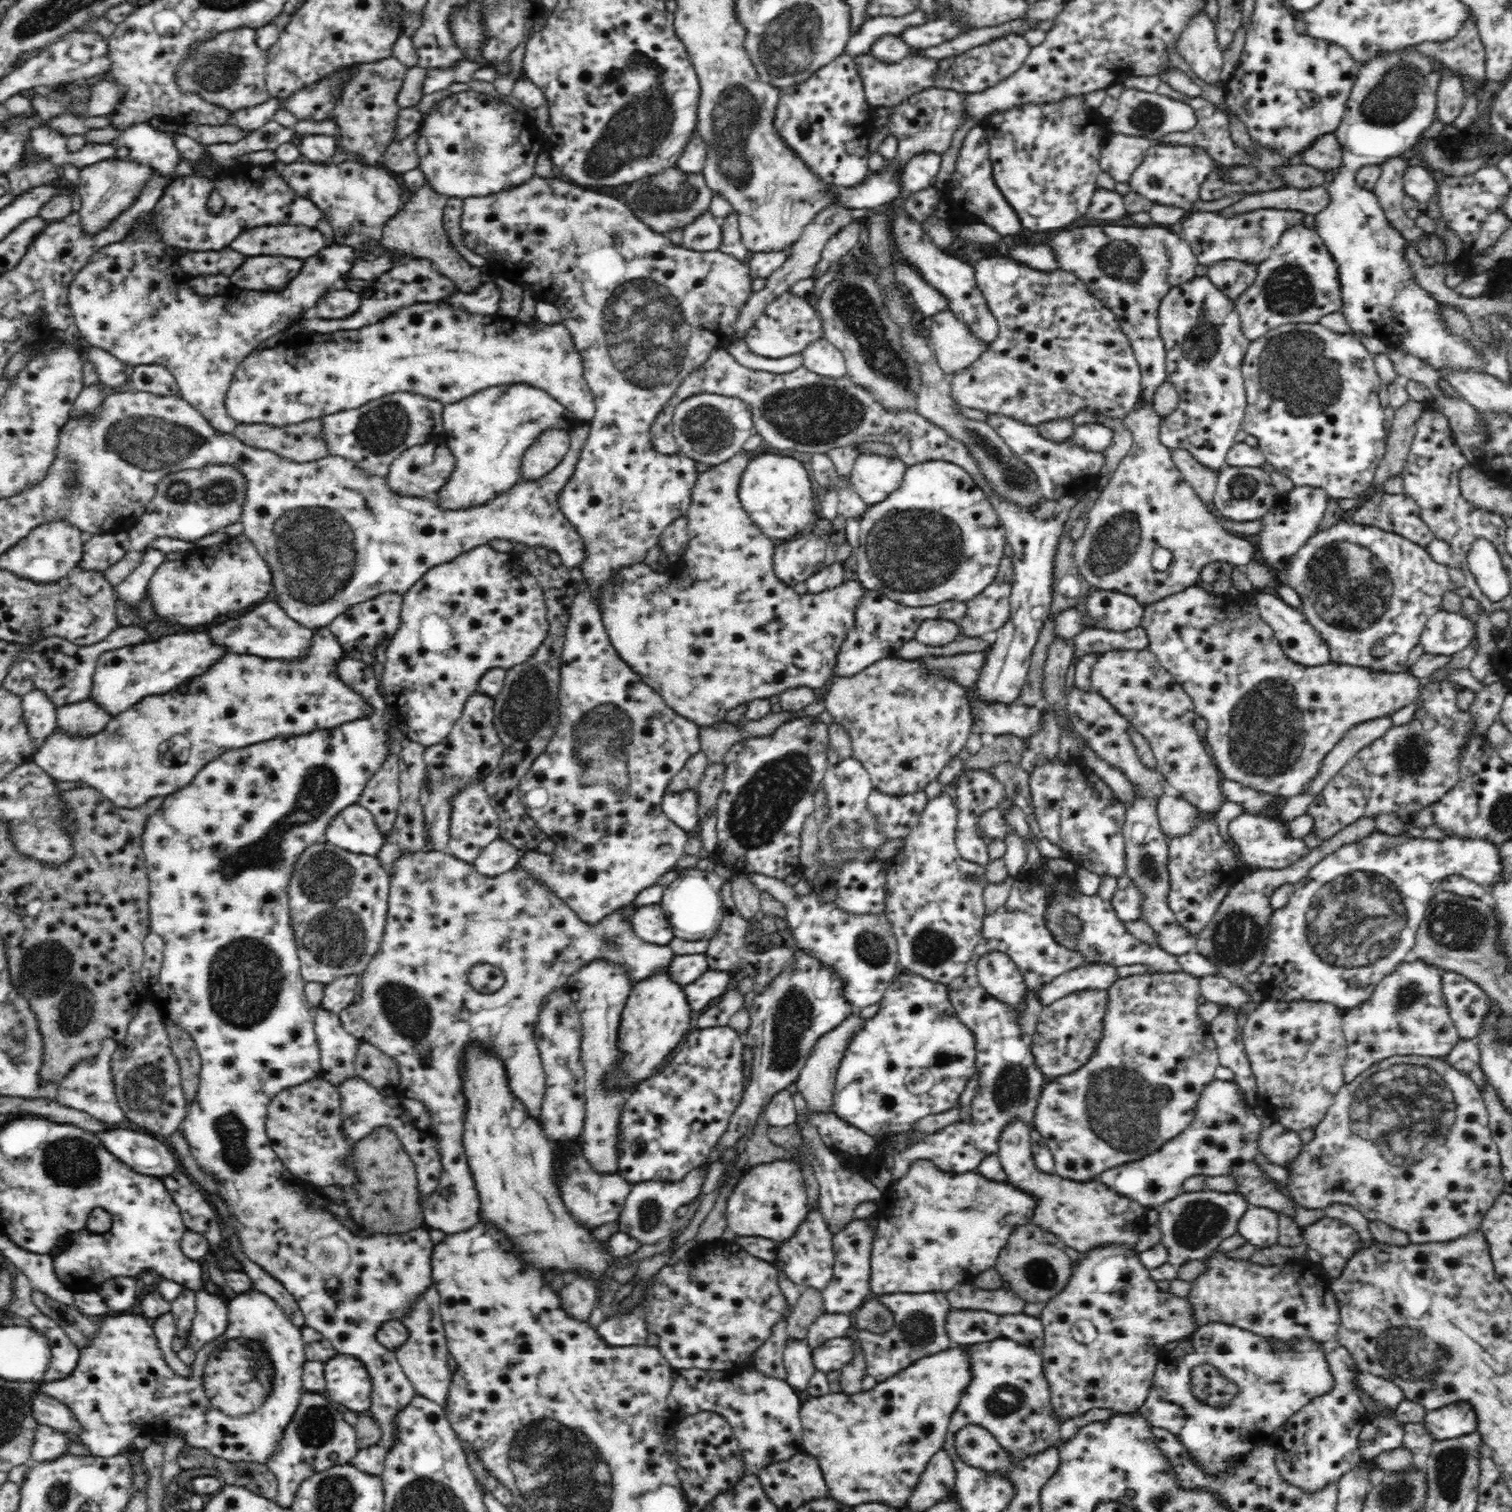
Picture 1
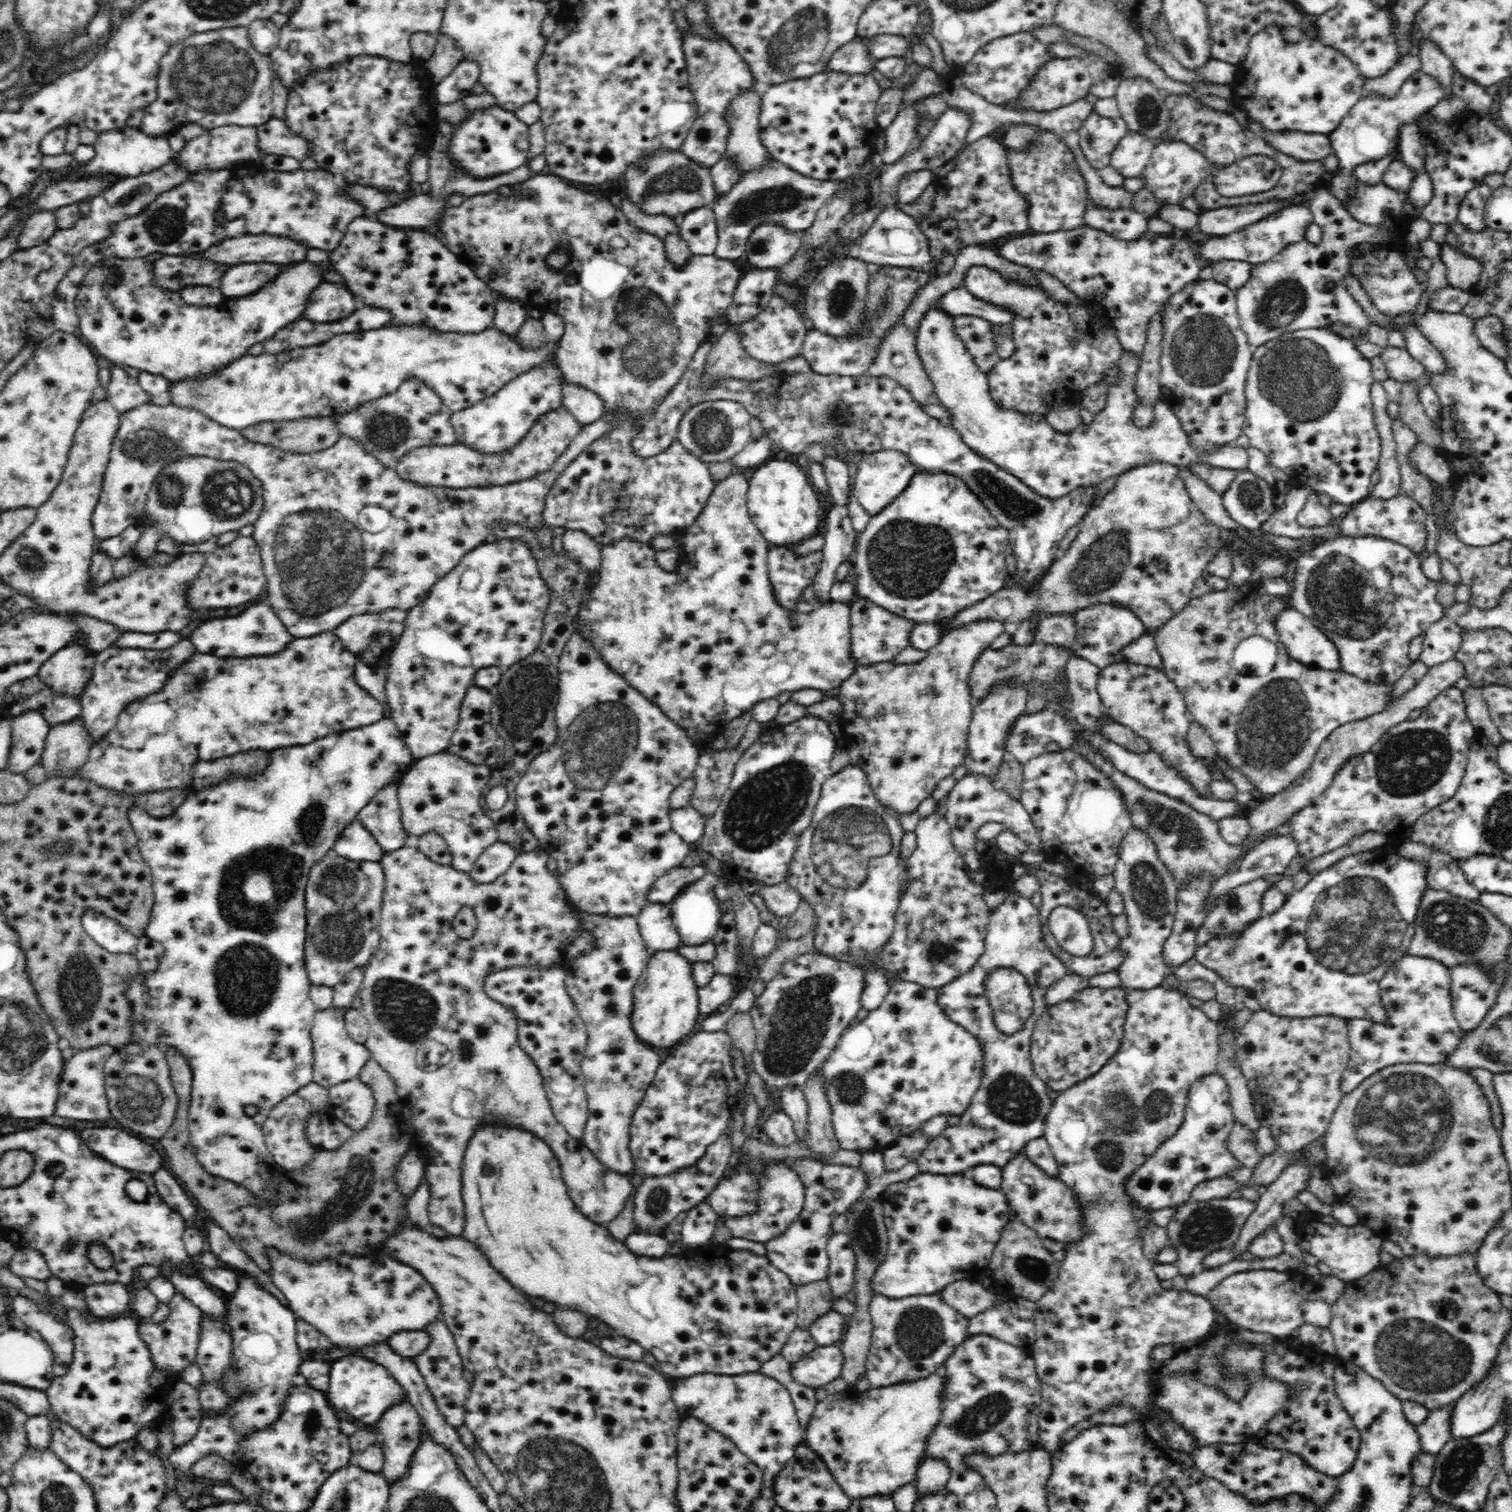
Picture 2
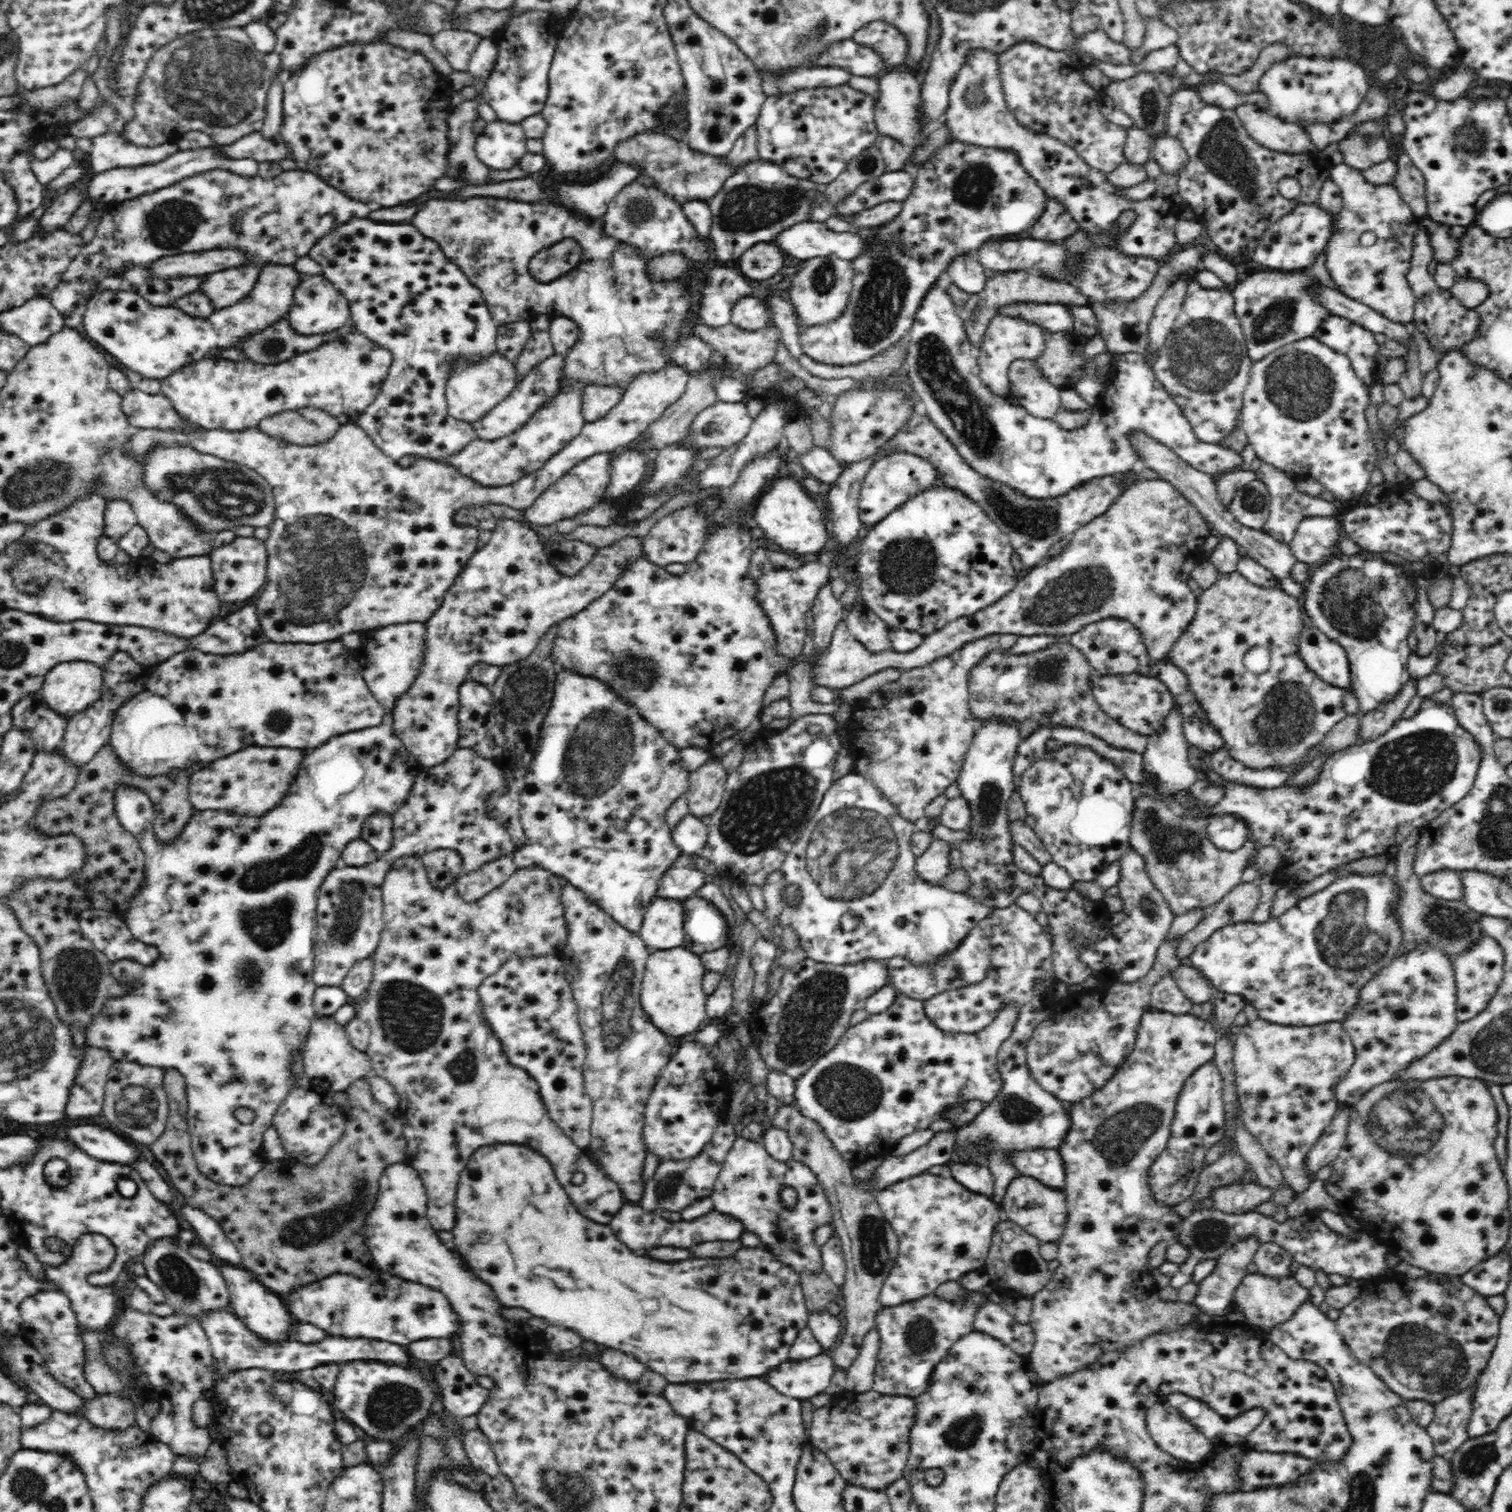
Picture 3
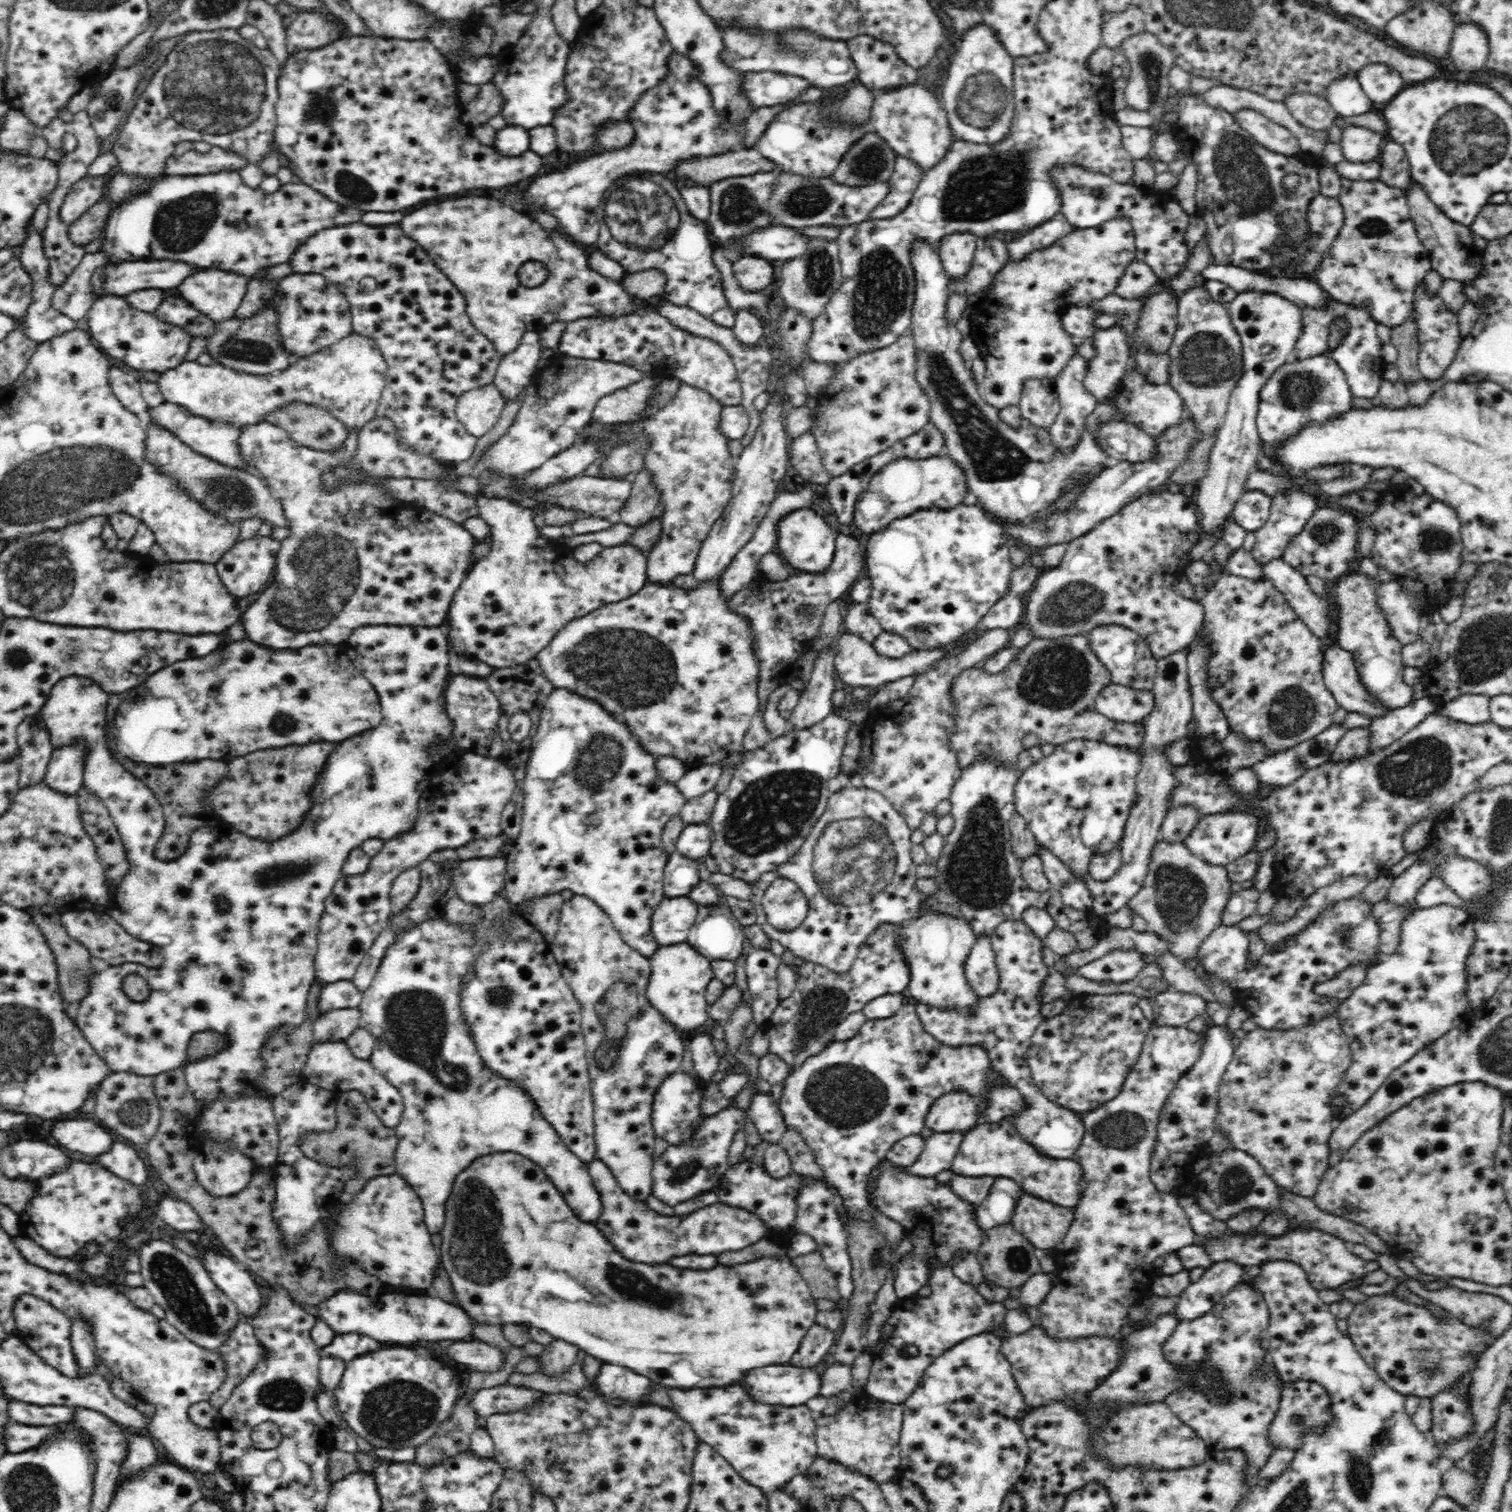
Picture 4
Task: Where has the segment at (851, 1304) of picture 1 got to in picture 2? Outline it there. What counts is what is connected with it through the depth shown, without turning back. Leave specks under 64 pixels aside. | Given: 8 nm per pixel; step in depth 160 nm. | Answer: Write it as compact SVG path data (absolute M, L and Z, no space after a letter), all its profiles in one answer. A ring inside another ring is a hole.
M843 1231L834 1233L827 1242L827 1254L830 1260L827 1281L832 1287L832 1292L842 1298L847 1292L852 1292L854 1286L854 1266L856 1258L850 1237Z

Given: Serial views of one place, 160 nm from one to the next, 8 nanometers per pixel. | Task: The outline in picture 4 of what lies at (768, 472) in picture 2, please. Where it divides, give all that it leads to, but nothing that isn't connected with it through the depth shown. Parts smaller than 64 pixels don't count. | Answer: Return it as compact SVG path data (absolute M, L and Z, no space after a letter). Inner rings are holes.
M812 510L788 513L777 524L776 552L798 572L825 573L835 555L836 532Z

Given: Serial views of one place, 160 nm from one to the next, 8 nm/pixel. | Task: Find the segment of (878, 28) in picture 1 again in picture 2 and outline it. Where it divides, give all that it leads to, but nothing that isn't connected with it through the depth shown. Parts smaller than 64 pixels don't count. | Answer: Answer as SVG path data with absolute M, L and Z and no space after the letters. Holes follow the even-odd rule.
M856 36L848 44L836 50L830 58L826 70L836 73L868 74L874 71L870 55L866 51L867 38Z

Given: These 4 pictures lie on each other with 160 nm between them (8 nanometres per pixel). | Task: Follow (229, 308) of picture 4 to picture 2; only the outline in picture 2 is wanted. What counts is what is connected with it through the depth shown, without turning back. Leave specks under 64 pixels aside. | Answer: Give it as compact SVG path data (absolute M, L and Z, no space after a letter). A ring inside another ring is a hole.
M238 263L217 282L224 299L242 298L256 293L282 271L280 263Z

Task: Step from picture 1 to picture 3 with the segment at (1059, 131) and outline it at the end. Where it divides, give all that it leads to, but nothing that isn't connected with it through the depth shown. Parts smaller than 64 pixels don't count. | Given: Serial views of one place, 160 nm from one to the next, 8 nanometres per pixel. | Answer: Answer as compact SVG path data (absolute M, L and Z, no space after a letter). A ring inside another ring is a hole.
M1048 199L1046 208L1041 215L1030 230L1030 239L1060 243L1080 230L1068 211L1053 199Z

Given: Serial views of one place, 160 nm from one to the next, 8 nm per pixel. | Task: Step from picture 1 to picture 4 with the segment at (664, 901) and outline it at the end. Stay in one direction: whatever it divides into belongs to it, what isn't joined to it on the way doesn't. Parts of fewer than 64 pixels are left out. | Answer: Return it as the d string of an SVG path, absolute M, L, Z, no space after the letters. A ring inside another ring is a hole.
M727 904L699 905L698 918L690 927L687 943L711 961L732 961L734 964L743 956L743 926L734 918Z

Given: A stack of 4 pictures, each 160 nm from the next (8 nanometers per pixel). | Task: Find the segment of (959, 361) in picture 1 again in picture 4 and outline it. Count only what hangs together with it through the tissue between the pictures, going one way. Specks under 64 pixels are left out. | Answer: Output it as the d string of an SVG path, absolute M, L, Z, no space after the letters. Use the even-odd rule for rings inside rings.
M1126 219L1110 220L1094 229L1075 229L1052 246L1032 250L1020 260L1008 256L1008 262L993 276L990 288L976 304L984 304L984 308L990 308L986 324L983 324L983 317L980 317L982 314L974 310L971 312L971 337L986 362L982 399L998 410L1018 407L1026 381L1052 379L1055 382L1055 378L1065 371L1068 361L1077 352L1078 344L1073 336L1064 330L1061 314L1072 306L1088 307L1092 302L1116 295L1119 278L1123 277L1125 268L1132 261L1136 261L1136 258L1133 226Z

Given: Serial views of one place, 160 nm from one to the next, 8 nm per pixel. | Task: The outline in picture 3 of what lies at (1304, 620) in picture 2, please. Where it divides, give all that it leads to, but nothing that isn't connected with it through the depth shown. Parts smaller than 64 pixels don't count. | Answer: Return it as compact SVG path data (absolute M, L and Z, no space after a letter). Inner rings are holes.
M1318 627L1302 630L1298 643L1302 661L1326 684L1352 693L1351 671L1346 650L1334 639L1327 638Z

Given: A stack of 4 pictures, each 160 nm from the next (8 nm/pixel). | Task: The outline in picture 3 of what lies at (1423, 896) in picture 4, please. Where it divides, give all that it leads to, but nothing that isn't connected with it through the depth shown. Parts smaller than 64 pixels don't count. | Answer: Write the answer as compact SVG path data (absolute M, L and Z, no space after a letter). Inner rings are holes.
M1439 870L1424 875L1420 882L1424 891L1434 898L1451 901L1460 901L1463 898L1459 871Z

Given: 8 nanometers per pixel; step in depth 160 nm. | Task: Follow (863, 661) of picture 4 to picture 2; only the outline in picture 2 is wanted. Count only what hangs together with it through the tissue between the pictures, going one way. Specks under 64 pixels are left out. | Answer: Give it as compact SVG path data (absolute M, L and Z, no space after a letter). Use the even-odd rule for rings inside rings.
M1154 461L1144 462L1142 465L1134 466L1131 469L1124 471L1122 474L1117 476L1116 486L1102 499L1100 504L1095 504L1088 513L1085 514L1084 518L1080 520L1077 528L1077 536L1071 542L1068 550L1064 551L1064 558L1055 559L1044 572L1042 576L1036 578L1036 586L1032 588L1025 588L1022 586L1020 580L1016 580L1012 586L1005 586L998 592L991 594L988 598L973 604L972 606L966 607L964 610L957 612L952 619L940 624L940 630L943 632L943 638L946 634L950 634L950 631L959 629L960 627L967 625L968 623L974 623L976 621L987 621L988 619L994 619L994 621L1000 621L1002 623L1014 622L1014 624L1029 621L1035 617L1038 613L1038 618L1049 617L1052 615L1072 615L1078 611L1087 609L1088 607L1097 604L1112 604L1118 605L1122 608L1131 610L1142 623L1144 623L1144 629L1146 634L1154 636L1154 630L1158 630L1158 626L1162 626L1170 618L1174 617L1174 614L1178 614L1186 605L1190 602L1192 594L1192 588L1194 588L1194 582L1205 574L1206 565L1209 564L1210 558L1214 557L1214 554L1218 553L1218 550L1224 548L1224 542L1220 539L1220 527L1214 525L1214 522L1206 518L1205 514L1198 509L1198 505L1194 503L1193 499L1190 498L1190 494L1186 491L1185 482L1182 481L1181 475L1178 474L1178 466L1166 461ZM732 474L730 478L722 480L713 488L702 512L689 527L683 530L684 551L681 553L679 567L674 572L664 571L656 562L654 549L646 542L639 542L636 538L620 538L617 542L601 548L601 565L599 568L599 581L592 592L584 599L586 603L586 618L590 618L590 630L594 630L594 642L602 646L602 654L606 654L606 664L611 670L622 670L626 678L630 678L630 687L638 689L645 698L659 707L667 718L681 726L686 734L694 740L700 741L708 736L720 733L718 724L727 724L752 712L752 708L760 702L777 698L781 692L799 691L802 689L832 690L842 686L850 675L860 667L856 658L852 657L850 603L834 602L822 605L811 614L802 614L797 610L788 610L778 605L772 593L772 584L768 578L766 556L769 554L768 541L758 530L748 516L747 492L748 480L744 474ZM1157 556L1162 556L1168 562L1168 568L1162 570L1159 566L1156 566Z

